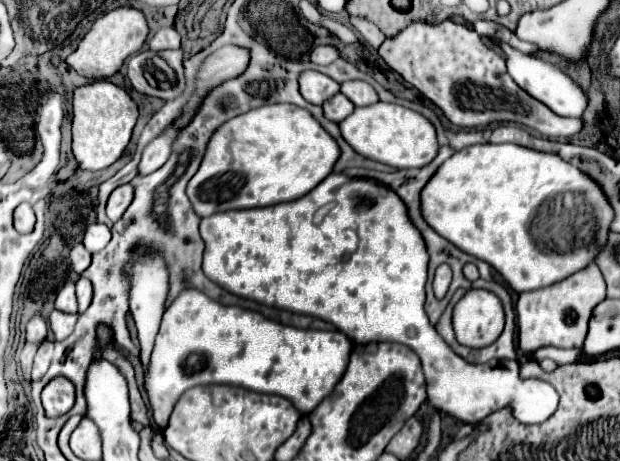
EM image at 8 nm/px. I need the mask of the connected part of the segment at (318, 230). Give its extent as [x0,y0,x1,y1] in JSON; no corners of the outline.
[199,172,557,424]

